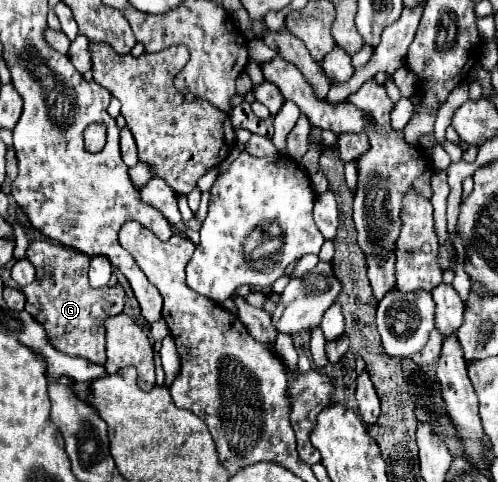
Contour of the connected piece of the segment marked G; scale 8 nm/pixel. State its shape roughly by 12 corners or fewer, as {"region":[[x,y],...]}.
{"region":[[48,240],[26,258],[26,312],[68,356],[104,364],[122,286],[90,288],[90,258]]}

